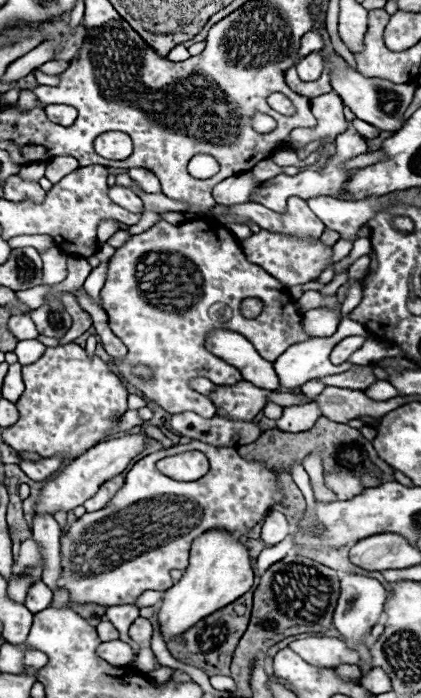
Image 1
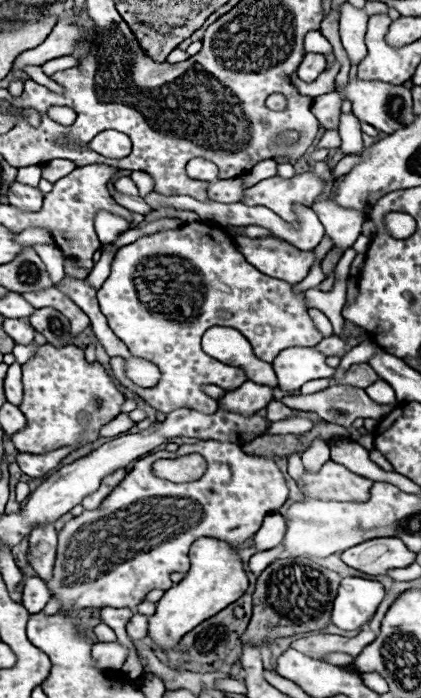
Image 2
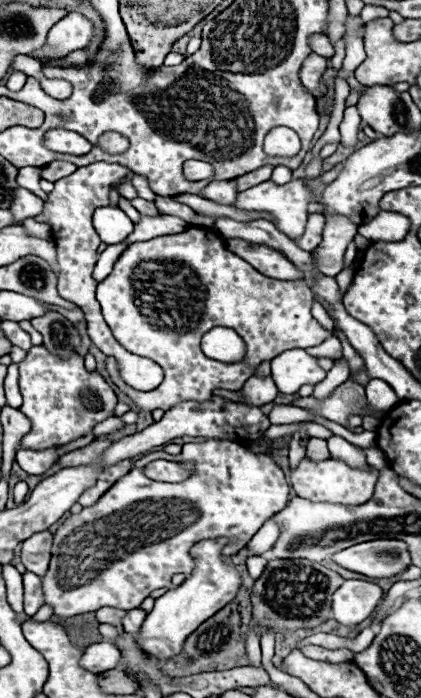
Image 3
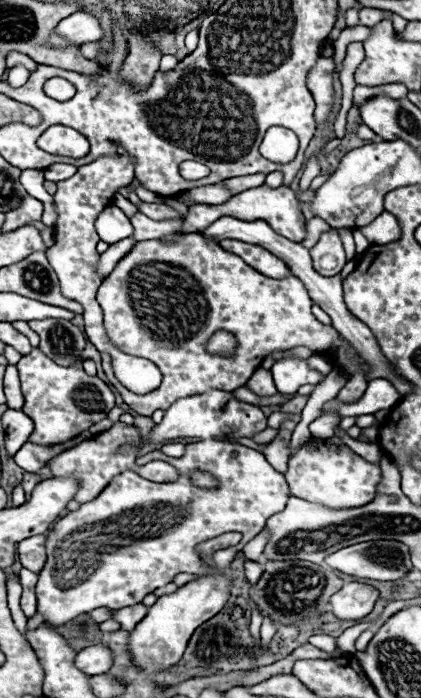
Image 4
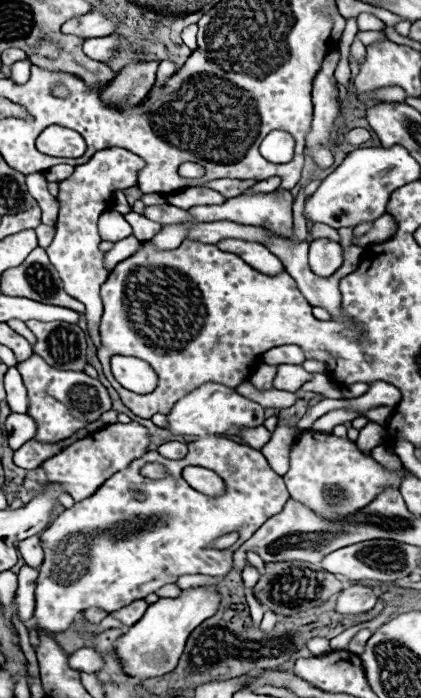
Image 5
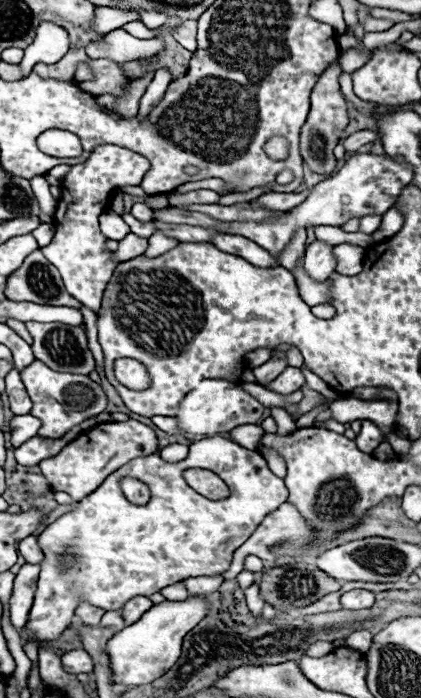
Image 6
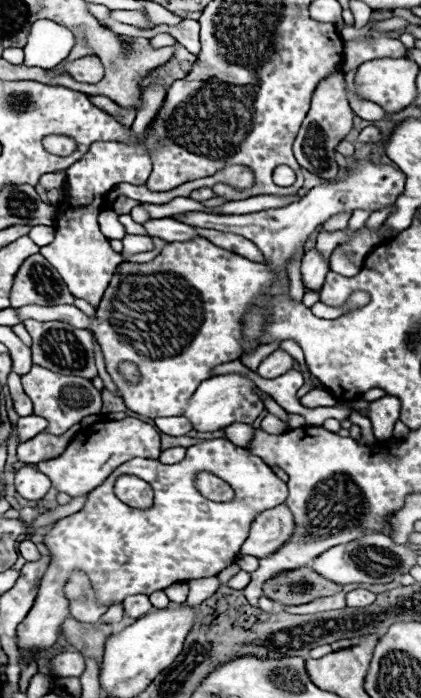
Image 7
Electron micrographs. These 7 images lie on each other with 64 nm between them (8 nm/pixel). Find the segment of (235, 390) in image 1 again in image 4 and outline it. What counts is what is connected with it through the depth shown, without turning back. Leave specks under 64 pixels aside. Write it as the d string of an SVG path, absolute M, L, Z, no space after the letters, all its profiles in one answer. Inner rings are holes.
M258 368L252 378L248 380L246 384L254 394L258 396L272 396L276 394L276 386L274 386L274 380L272 380L272 372L270 370L264 370L264 368Z

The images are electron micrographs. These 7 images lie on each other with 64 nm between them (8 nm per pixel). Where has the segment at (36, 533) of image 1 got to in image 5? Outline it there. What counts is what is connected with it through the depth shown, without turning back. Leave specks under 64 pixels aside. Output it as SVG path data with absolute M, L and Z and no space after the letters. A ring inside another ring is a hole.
M32 536L32 538L26 538L24 542L20 542L18 550L20 550L22 558L26 560L26 564L32 566L32 568L38 568L44 560L44 552L40 548L40 538L38 536Z

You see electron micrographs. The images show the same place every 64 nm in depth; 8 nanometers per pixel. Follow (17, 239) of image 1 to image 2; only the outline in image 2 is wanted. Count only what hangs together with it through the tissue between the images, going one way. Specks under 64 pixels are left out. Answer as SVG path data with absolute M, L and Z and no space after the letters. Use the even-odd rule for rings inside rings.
M28 228L17 234L15 240L22 245L54 243L50 233L41 228Z

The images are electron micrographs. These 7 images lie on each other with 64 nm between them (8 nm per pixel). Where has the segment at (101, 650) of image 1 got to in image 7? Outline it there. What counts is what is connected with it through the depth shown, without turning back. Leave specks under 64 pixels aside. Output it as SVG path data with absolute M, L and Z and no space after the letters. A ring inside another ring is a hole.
M62 652L54 656L50 662L52 662L52 674L58 674L62 678L80 676L84 670L84 656L76 652Z

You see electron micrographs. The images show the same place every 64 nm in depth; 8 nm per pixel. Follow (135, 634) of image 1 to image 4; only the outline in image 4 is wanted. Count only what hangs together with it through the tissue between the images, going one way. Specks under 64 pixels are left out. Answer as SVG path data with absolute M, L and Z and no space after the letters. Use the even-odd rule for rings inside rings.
M136 604L136 606L128 606L128 608L120 608L114 612L114 620L118 620L122 624L124 630L134 630L136 624L146 616L146 606L144 604Z

